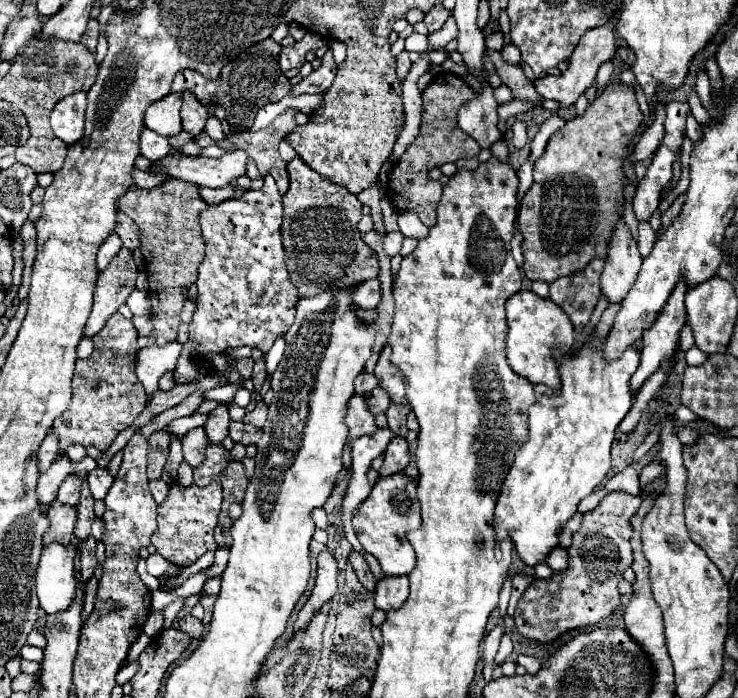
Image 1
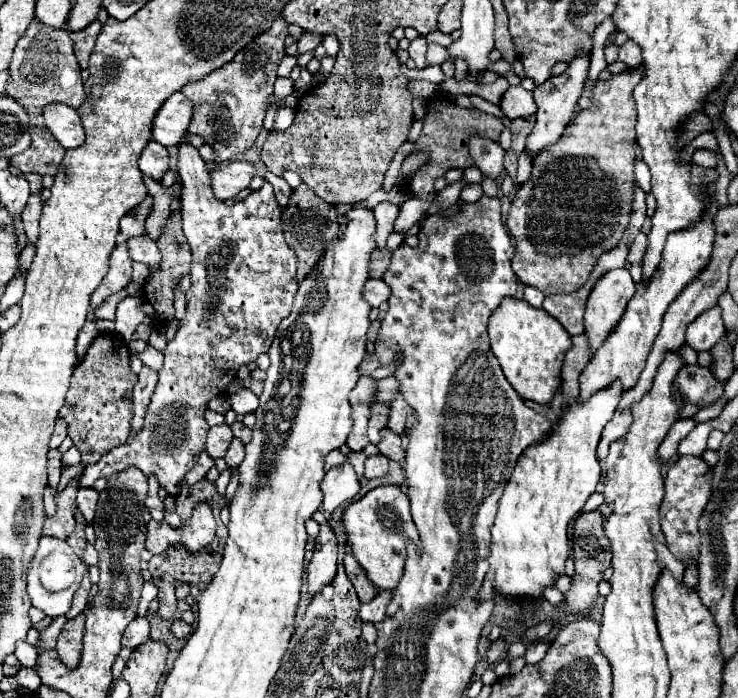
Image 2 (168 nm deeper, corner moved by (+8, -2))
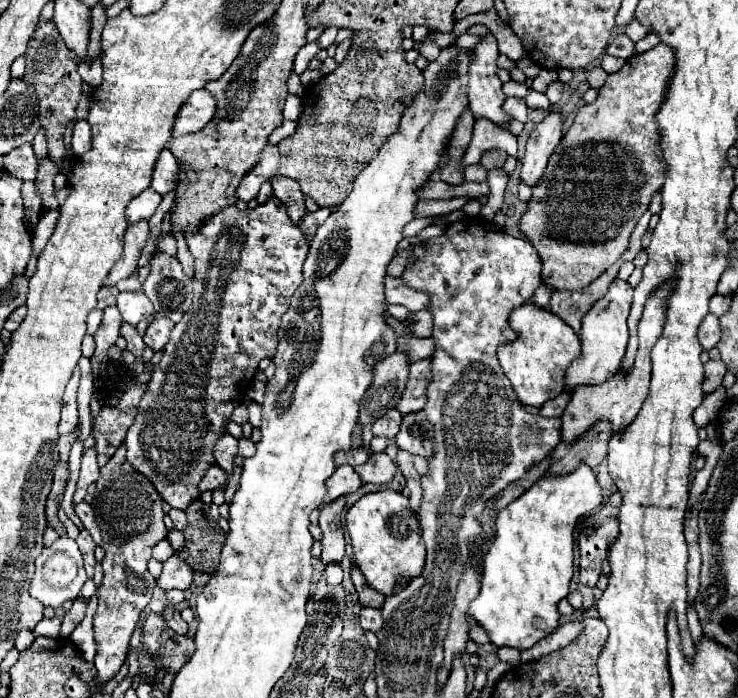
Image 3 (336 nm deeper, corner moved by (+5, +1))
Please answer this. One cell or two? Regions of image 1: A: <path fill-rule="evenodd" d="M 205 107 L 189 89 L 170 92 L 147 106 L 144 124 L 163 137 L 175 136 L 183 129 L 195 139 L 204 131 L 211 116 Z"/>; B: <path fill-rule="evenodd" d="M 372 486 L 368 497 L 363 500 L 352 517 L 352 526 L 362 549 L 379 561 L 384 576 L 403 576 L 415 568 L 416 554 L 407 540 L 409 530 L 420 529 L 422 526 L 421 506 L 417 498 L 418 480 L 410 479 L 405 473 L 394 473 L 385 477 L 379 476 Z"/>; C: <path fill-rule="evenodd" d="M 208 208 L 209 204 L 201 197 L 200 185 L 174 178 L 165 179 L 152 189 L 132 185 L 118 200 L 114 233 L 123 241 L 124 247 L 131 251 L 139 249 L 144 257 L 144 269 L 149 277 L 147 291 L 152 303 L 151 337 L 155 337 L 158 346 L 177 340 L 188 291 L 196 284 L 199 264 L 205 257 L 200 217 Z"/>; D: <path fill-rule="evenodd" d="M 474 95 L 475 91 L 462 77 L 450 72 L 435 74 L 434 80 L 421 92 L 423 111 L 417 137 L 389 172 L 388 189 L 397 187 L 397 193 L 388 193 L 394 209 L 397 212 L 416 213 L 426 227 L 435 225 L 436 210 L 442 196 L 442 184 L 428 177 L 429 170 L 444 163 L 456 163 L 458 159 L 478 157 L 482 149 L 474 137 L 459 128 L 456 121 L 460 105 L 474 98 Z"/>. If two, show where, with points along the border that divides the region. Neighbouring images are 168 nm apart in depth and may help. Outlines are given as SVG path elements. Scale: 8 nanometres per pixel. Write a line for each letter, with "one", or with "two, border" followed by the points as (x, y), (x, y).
A: two, border (181, 91), (179, 115), (182, 128)
B: one
C: two, border (118, 211), (124, 212), (138, 228), (138, 248)
D: one

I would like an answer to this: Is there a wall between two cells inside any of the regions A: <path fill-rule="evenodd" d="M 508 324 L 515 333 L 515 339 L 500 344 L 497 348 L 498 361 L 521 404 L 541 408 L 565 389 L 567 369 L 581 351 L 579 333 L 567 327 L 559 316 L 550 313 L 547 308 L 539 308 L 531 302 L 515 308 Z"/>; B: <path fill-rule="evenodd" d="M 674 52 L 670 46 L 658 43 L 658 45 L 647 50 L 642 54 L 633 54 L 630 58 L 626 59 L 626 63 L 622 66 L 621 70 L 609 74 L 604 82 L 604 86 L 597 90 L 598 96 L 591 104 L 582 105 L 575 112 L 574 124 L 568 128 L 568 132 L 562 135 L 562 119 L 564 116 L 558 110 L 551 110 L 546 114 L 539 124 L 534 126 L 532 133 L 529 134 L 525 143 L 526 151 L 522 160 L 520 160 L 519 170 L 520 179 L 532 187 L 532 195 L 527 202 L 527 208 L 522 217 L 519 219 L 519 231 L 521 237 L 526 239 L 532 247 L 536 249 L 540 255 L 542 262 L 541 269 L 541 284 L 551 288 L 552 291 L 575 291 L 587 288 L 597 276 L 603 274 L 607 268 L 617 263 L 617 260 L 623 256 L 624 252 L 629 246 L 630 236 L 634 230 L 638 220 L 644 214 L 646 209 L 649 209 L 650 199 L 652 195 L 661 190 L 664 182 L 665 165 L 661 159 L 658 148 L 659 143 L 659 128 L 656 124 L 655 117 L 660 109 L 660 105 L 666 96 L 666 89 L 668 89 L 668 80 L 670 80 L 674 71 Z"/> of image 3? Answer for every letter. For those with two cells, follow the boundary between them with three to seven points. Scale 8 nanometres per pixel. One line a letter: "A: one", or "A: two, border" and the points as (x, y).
A: one
B: two, border (563, 135), (548, 157), (545, 170), (533, 187)

